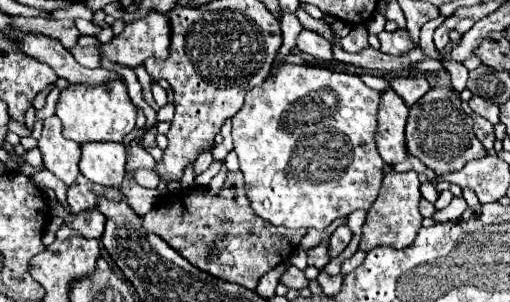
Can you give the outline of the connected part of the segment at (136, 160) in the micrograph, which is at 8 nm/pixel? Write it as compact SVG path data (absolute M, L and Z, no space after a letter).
M132 139L128 145L126 145L126 169L128 169L128 177L130 181L134 181L134 173L136 169L152 169L156 167L156 161L152 159L152 155L148 151L144 151L142 147L138 147L138 143Z

